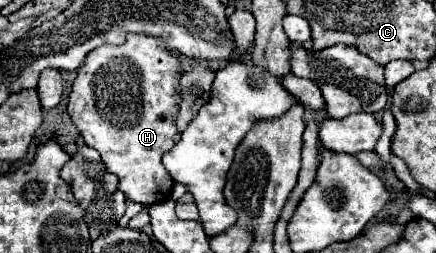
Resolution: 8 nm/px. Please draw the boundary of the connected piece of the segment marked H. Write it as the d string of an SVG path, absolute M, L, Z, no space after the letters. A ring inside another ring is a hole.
M134 34L134 36L128 36L128 40L122 44L122 46L102 46L102 48L96 48L94 52L90 52L90 56L86 56L84 60L84 66L78 70L78 76L72 84L72 92L70 92L70 100L68 100L68 114L72 118L72 122L76 124L76 128L80 130L82 138L86 140L86 144L94 150L100 152L102 156L102 162L104 166L114 174L118 176L118 188L122 190L122 194L132 200L132 202L138 202L142 206L152 206L152 204L158 204L158 202L164 202L164 200L170 200L170 194L172 194L172 186L174 186L174 180L170 178L170 174L166 172L164 164L162 164L162 156L174 148L174 144L178 142L178 130L176 130L176 112L178 112L178 76L182 74L182 68L180 68L180 62L176 60L176 56L172 52L166 52L166 48L162 48L162 40L154 40L152 36L142 36L142 34Z

